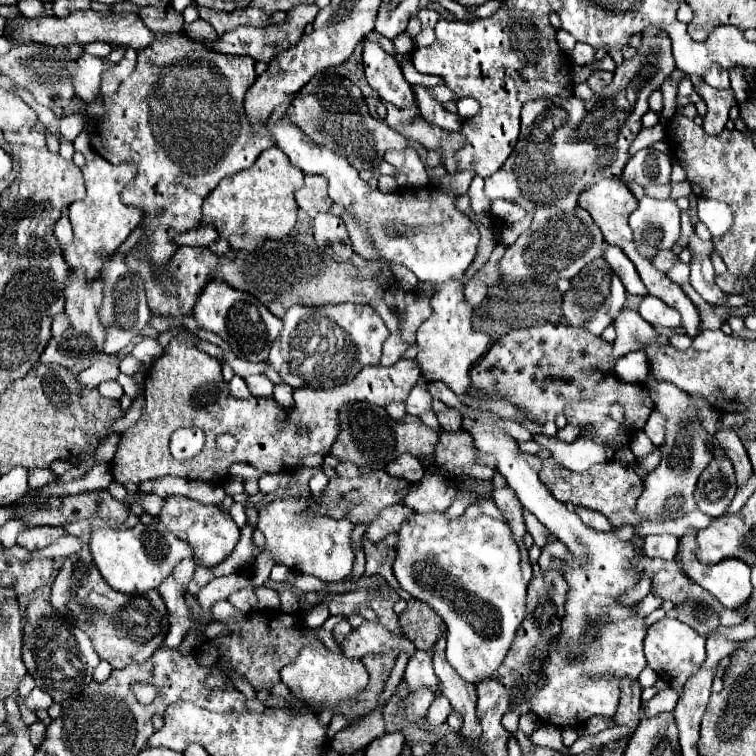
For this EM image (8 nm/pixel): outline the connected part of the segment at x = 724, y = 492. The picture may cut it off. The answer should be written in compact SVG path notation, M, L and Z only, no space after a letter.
M716 456L700 474L694 498L698 508L708 516L722 516L736 494L732 462L726 456Z

